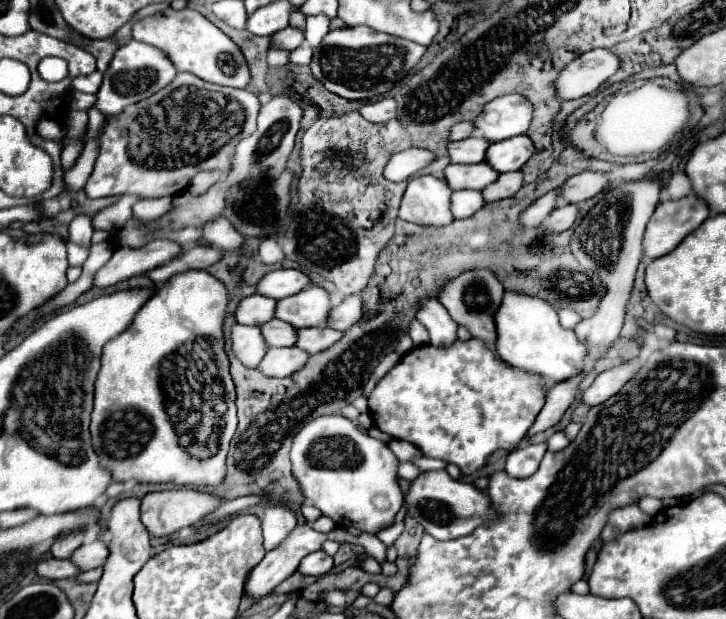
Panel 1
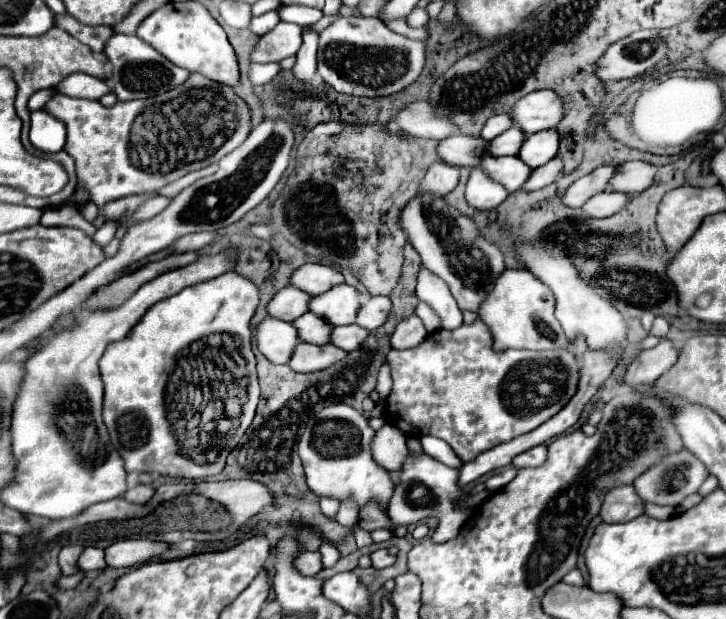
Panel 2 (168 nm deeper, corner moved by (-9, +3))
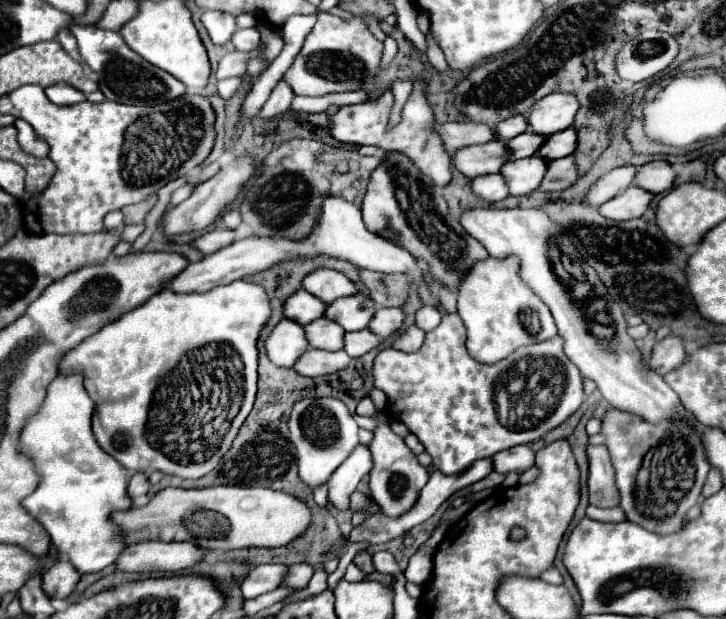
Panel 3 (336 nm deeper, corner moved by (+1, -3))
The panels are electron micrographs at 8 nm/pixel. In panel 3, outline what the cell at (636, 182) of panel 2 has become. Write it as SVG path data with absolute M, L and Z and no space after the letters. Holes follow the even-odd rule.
M656 160L640 166L634 178L634 184L650 194L660 194L668 190L672 182L674 182L674 168L664 160Z

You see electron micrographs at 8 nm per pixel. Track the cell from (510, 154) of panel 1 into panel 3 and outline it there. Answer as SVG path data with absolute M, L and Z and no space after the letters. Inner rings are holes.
M566 128L562 132L548 136L544 144L540 146L540 150L536 152L536 156L544 160L556 160L556 158L564 158L572 154L574 148L576 148L576 132L572 128Z

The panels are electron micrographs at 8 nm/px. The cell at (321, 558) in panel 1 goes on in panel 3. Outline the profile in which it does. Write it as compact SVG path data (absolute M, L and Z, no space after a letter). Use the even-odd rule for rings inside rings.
M262 564L256 566L242 584L244 598L256 598L264 592L276 590L288 574L288 566L284 564Z

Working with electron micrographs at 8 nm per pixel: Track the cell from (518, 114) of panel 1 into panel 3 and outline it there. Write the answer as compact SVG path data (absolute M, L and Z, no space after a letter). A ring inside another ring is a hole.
M554 92L554 94L548 94L548 96L536 100L532 110L526 116L528 132L548 136L548 134L566 130L572 124L574 116L578 112L578 106L580 104L578 104L576 96L562 94L562 92Z

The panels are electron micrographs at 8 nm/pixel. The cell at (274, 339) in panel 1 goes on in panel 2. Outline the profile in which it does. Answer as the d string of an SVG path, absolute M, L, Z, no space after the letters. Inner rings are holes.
M306 312L304 316L300 316L298 320L292 322L294 328L298 330L298 336L302 342L308 342L308 344L318 344L318 346L324 346L330 342L330 332L334 326L330 326L324 318L318 318L316 314L312 312Z

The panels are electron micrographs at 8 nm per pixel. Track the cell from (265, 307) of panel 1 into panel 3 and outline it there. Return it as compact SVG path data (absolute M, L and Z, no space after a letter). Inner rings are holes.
M296 290L292 296L284 300L284 318L296 320L298 324L308 324L320 316L324 316L326 304L316 300L316 296L310 296L306 290Z

